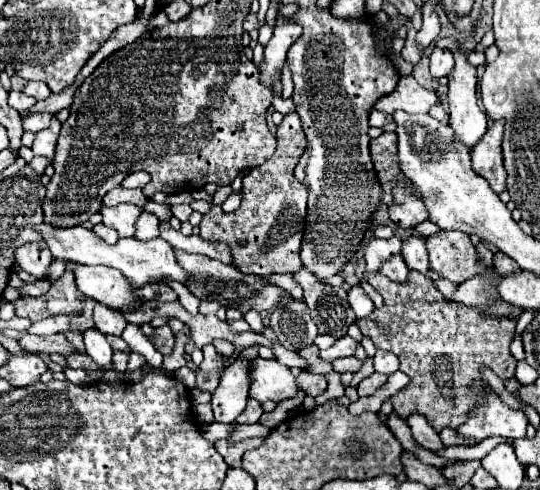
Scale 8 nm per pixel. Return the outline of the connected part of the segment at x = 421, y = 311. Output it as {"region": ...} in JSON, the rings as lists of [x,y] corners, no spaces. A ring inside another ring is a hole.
{"region":[[[411,270],[405,282],[393,282],[381,272],[367,274],[367,282],[383,296],[383,306],[373,310],[371,316],[355,320],[355,324],[377,348],[391,348],[401,360],[401,372],[411,378],[403,390],[391,396],[393,410],[401,418],[419,412],[435,432],[441,432],[443,428],[459,428],[465,424],[467,414],[477,402],[477,392],[471,384],[487,384],[481,376],[481,368],[491,368],[501,380],[515,378],[517,362],[509,352],[509,344],[513,342],[519,316],[497,318],[479,312],[479,308],[447,302],[431,280],[417,270]],[[443,310],[455,310],[455,320]]]}

